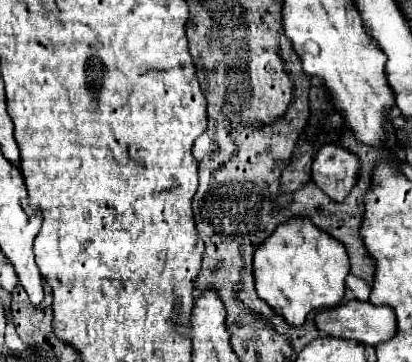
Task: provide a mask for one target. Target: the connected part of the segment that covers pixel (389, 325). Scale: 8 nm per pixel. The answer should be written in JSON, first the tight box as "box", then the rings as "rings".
{"box":[314,300,396,346],"rings":[[[350,300],[346,304],[320,310],[314,320],[316,320],[316,328],[320,330],[320,334],[356,340],[356,342],[362,342],[362,344],[368,344],[368,346],[376,346],[380,342],[386,342],[386,340],[394,338],[394,334],[396,334],[396,314],[394,314],[394,310],[390,310],[390,306],[374,306],[372,302]]]}

